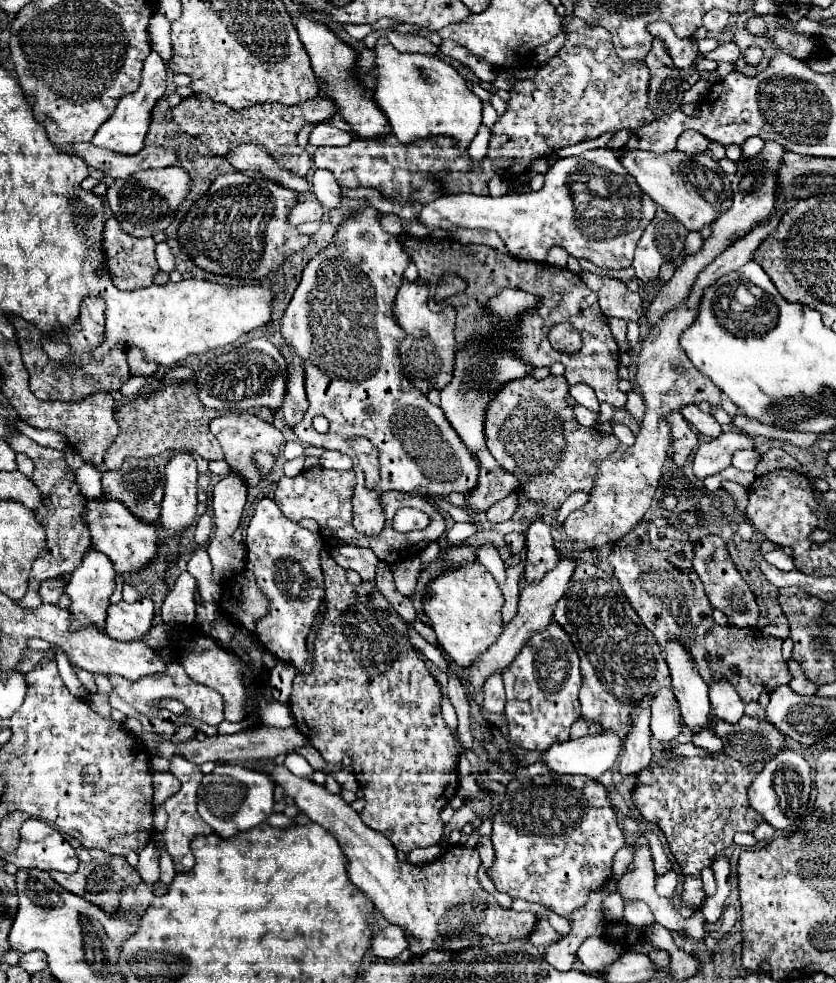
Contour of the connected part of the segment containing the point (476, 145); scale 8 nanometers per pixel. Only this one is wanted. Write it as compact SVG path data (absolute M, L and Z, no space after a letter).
M482 125L482 129L478 131L478 135L474 137L474 141L468 147L468 155L470 155L470 161L472 161L474 167L478 167L486 159L488 141L490 141L490 129Z

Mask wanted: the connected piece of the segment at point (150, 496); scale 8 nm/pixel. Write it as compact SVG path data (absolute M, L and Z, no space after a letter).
M162 453L156 457L128 457L120 469L116 471L106 471L102 475L102 489L106 499L116 499L122 501L136 517L154 523L160 515L160 505L162 505L162 495L164 495L164 467L168 463L172 453Z

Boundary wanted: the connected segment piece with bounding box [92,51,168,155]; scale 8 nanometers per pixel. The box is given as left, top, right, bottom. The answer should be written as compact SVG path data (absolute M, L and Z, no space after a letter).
M152 51L146 57L146 61L144 61L142 83L140 83L138 91L134 91L134 93L130 93L130 95L120 99L120 103L118 103L116 111L112 113L112 117L92 137L92 143L96 147L104 147L104 149L110 149L110 151L136 155L144 147L144 137L148 133L148 121L150 121L152 107L154 107L156 99L160 99L166 93L166 87L168 87L166 79L168 79L168 71L166 71L164 61L162 61L162 57L156 51Z

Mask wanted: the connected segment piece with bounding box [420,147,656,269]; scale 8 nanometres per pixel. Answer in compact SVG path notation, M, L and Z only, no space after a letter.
M598 147L584 151L580 157L556 159L540 191L502 197L442 195L422 207L420 221L430 231L436 227L446 231L454 231L456 227L492 229L502 237L514 257L526 261L544 263L548 249L560 245L576 259L590 259L604 269L624 269L632 265L636 243L654 213L654 201L618 165L616 153Z

